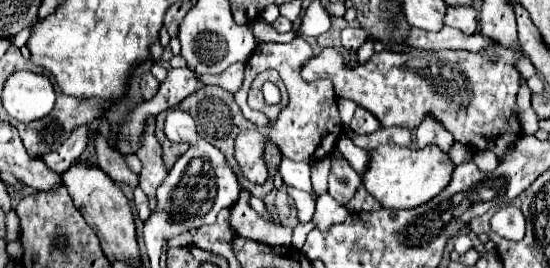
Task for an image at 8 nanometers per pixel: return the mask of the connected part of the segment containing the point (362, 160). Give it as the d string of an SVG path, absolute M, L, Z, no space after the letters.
M341 136L341 138L337 140L337 148L339 148L339 152L349 160L349 164L353 164L353 168L355 168L359 174L363 174L363 172L367 170L367 164L369 164L369 152L367 152L367 150L357 148L347 136Z

